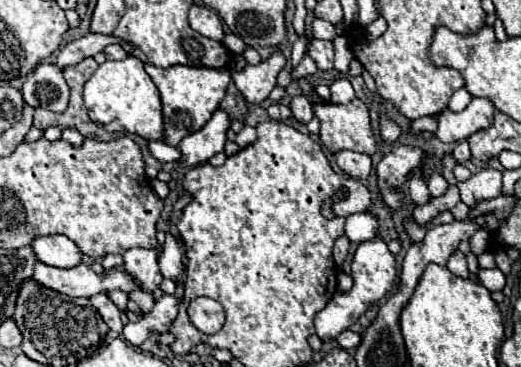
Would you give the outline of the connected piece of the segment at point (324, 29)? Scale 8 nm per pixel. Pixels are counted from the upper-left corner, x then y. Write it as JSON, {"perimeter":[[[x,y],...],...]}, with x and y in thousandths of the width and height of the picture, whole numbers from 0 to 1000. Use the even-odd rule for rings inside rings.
{"perimeter":[[[614,49],[603,54],[599,87],[603,87],[603,104],[618,104],[618,109],[641,109],[641,104],[645,104],[641,65],[633,65],[633,60],[626,60],[626,54],[614,54]]]}

